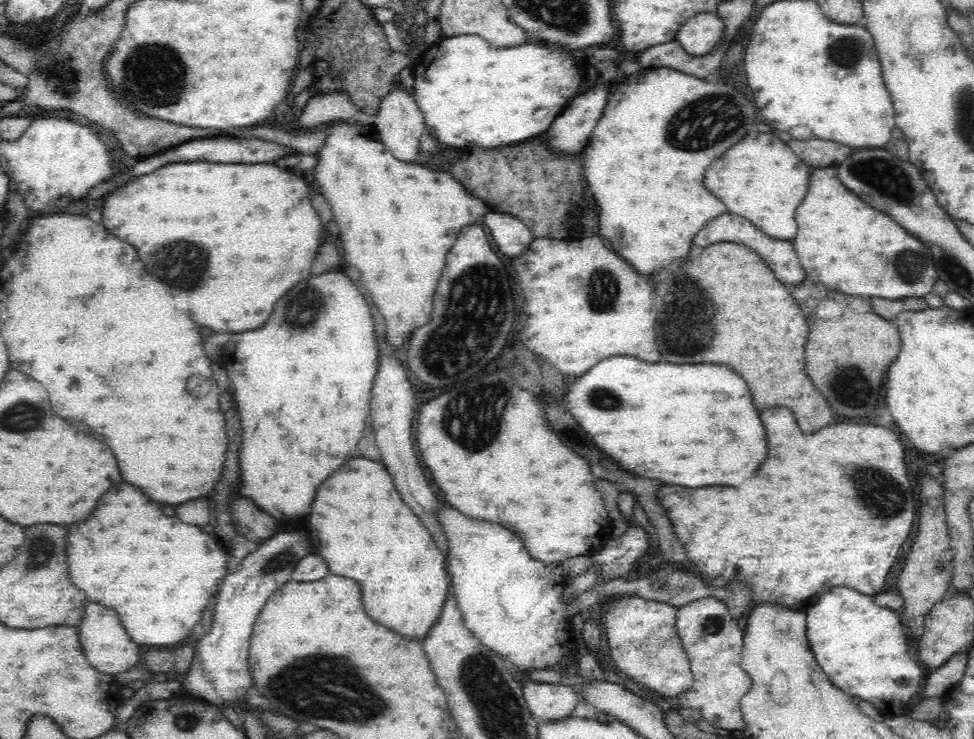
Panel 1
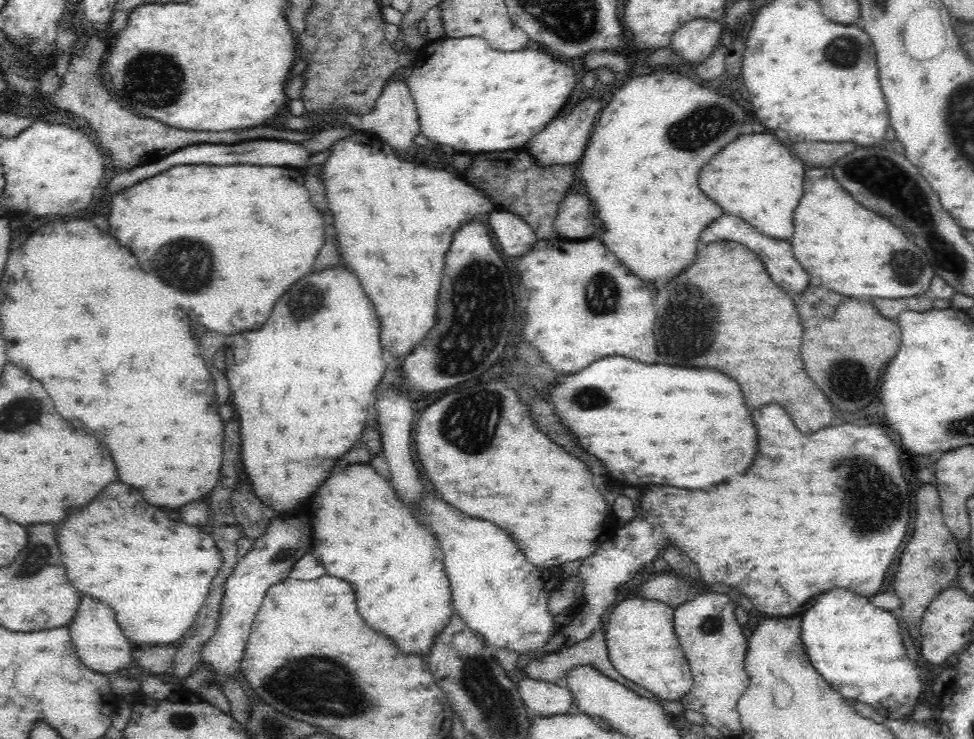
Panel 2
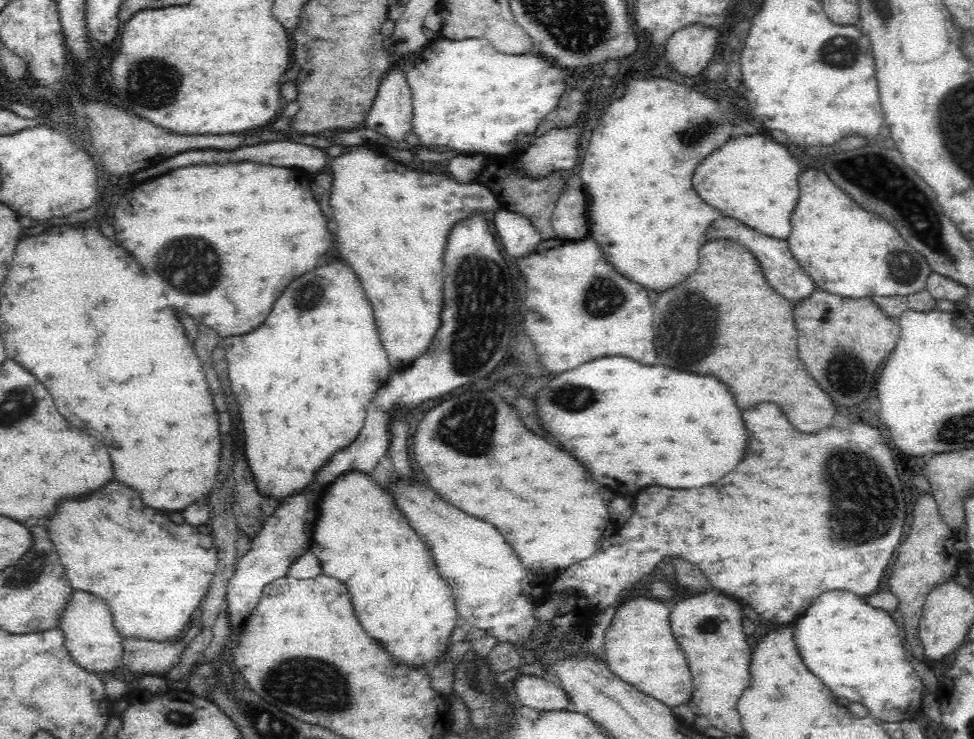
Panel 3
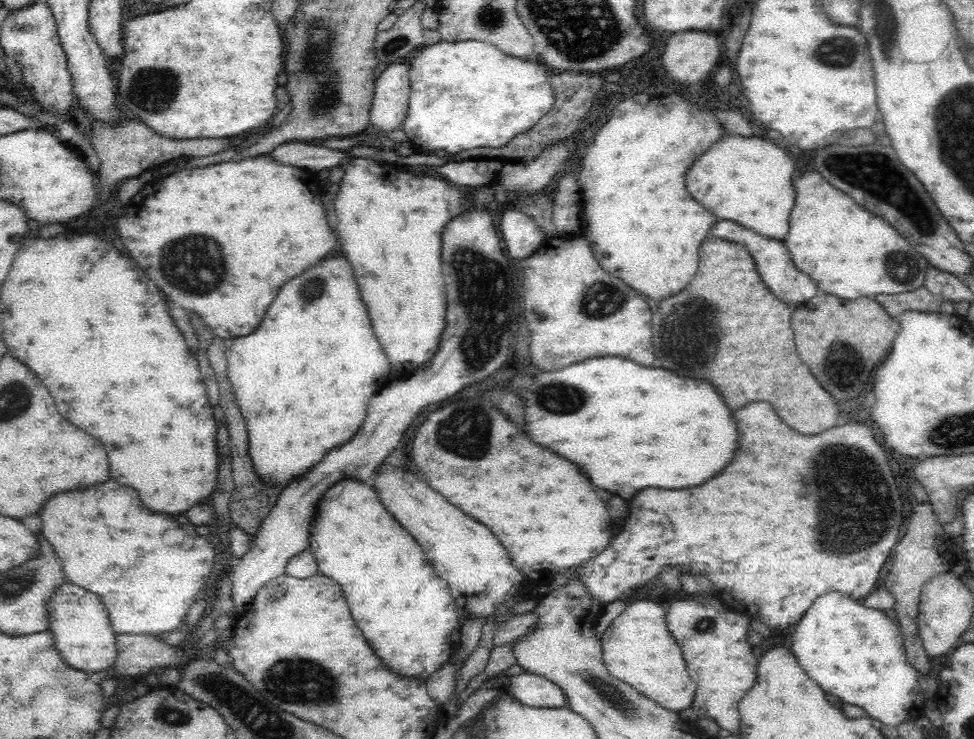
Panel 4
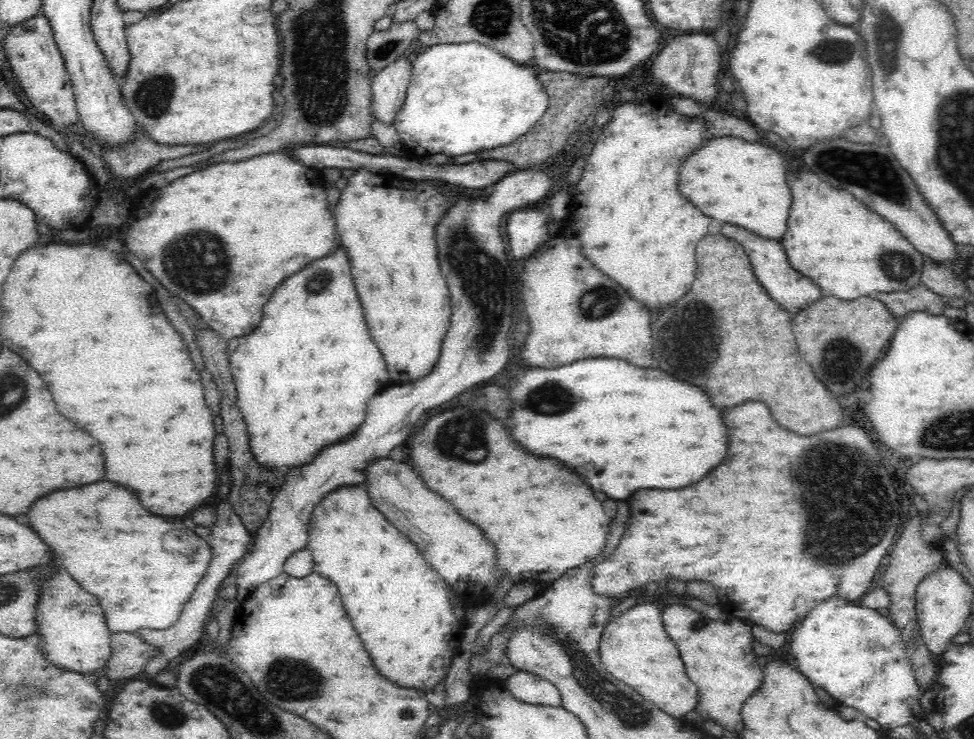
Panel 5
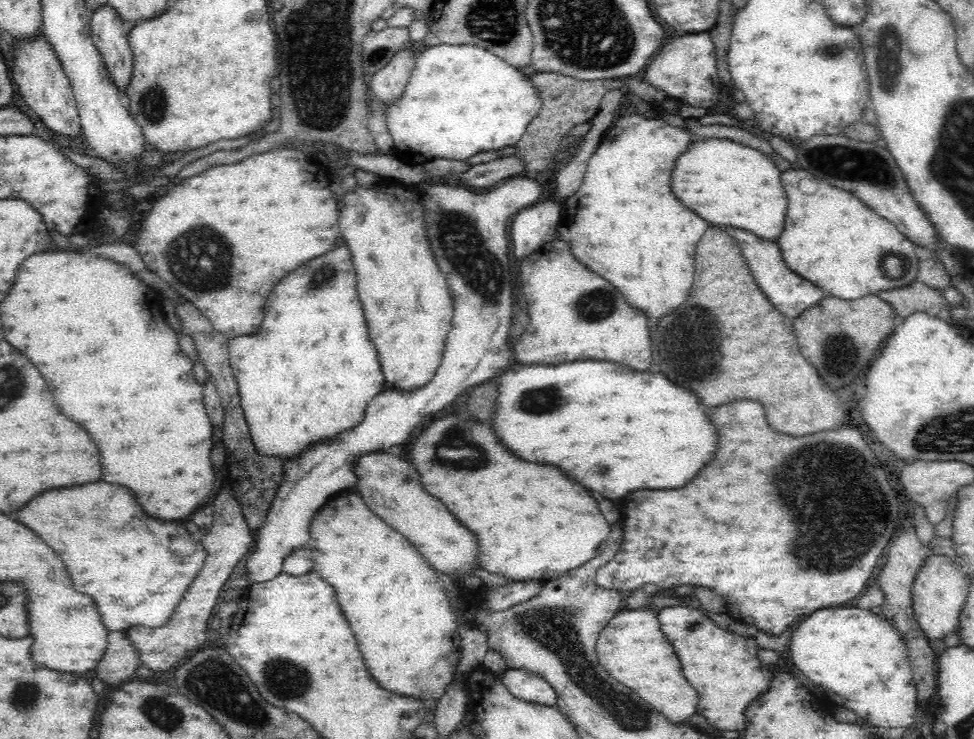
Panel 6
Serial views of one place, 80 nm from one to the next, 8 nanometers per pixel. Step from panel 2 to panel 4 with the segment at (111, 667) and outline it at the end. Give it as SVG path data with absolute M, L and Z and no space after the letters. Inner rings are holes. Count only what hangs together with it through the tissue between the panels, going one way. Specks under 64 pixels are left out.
M63 584L51 598L52 614L49 614L49 630L56 638L56 648L60 650L64 662L70 662L72 668L84 672L98 672L114 666L119 650L116 646L116 633L108 622L108 612L100 596L72 586Z

